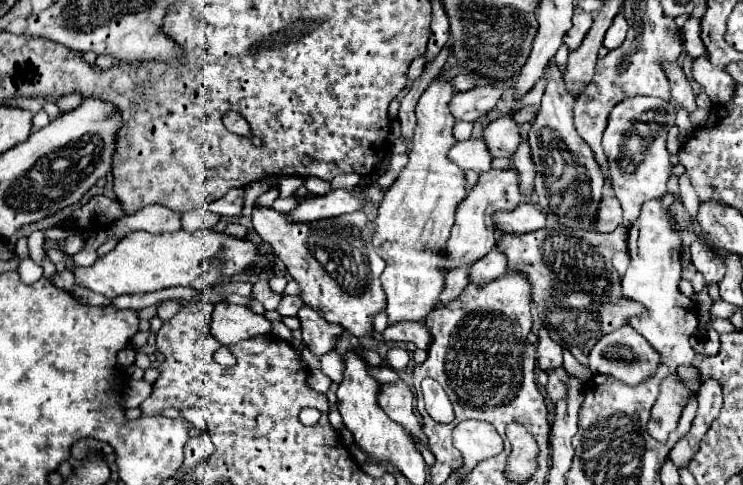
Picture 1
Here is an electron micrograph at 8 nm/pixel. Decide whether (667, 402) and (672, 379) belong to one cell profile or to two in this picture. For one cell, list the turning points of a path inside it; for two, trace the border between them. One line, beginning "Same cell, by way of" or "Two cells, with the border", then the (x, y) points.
Same cell, by way of (669, 391)

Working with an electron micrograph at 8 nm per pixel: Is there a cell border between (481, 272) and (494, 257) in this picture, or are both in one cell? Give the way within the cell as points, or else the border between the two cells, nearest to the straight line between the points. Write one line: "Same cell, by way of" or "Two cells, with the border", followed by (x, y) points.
Same cell, by way of (486, 271)

